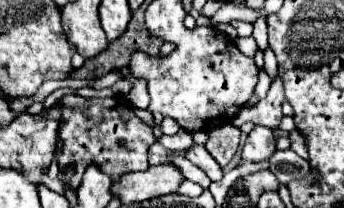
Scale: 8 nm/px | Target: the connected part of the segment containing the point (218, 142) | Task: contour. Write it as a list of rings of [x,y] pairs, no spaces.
[[[222,124],[218,128],[212,128],[208,132],[208,142],[206,142],[206,150],[212,154],[212,158],[220,164],[226,166],[236,150],[238,150],[238,142],[240,142],[240,130],[232,124]]]

